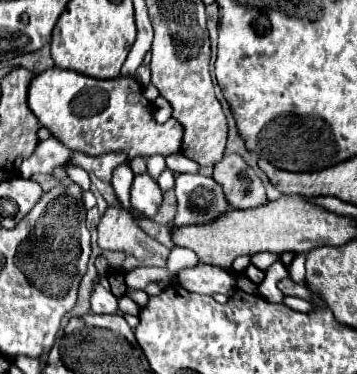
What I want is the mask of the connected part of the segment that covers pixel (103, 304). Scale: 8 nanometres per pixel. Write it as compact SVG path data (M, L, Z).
M99 282L95 284L95 290L91 294L91 310L95 314L113 314L117 310L117 298L111 290L103 288Z

